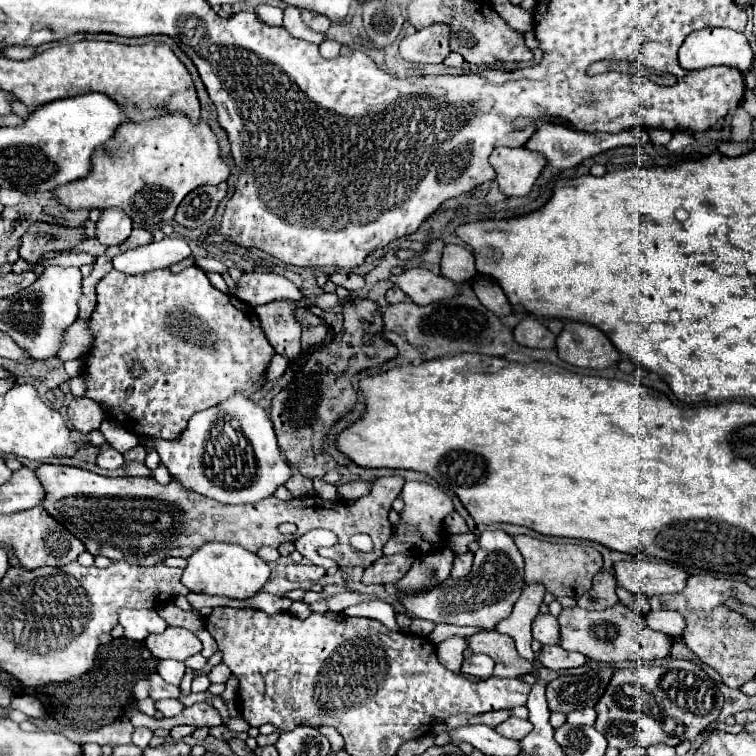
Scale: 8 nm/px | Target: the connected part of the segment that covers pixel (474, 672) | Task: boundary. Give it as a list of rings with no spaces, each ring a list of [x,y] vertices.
[[[473,654],[471,658],[465,658],[461,672],[467,676],[475,676],[477,680],[489,680],[493,674],[493,660],[485,654]]]

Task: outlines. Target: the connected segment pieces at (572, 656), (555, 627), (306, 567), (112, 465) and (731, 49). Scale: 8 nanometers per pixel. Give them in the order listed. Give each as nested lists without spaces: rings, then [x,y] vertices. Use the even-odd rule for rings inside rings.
[[[543,646],[537,660],[551,670],[565,670],[565,668],[577,668],[587,662],[587,658],[579,652],[567,652],[559,646]]]
[[[539,614],[533,622],[533,638],[541,644],[557,644],[559,642],[559,624],[551,614]]]
[[[289,564],[285,574],[291,582],[317,582],[325,576],[325,568],[315,564]]]
[[[107,448],[105,452],[101,452],[99,456],[97,456],[97,466],[101,466],[101,468],[105,468],[105,470],[115,470],[115,468],[121,468],[123,466],[123,456],[117,452],[117,450],[113,450],[113,448]]]
[[[703,28],[685,38],[679,48],[679,64],[687,70],[727,64],[745,72],[753,64],[753,50],[743,32]]]

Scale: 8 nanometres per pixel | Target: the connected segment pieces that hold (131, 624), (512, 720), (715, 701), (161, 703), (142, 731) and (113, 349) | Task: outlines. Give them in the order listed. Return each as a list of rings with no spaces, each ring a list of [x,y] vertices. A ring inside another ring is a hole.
[[[119,610],[119,624],[123,626],[123,636],[129,640],[145,640],[149,634],[161,634],[167,622],[155,610]]]
[[[509,716],[503,724],[499,724],[495,730],[499,734],[503,734],[505,738],[513,738],[513,740],[521,740],[531,732],[531,722],[529,720],[521,720],[517,716]]]
[[[669,660],[663,666],[639,666],[639,668],[621,668],[613,672],[613,678],[607,686],[607,692],[595,704],[597,722],[595,728],[607,738],[609,746],[623,750],[629,746],[651,746],[657,742],[677,746],[685,740],[693,742],[709,722],[715,722],[723,708],[723,694],[719,684],[697,664],[689,660]]]
[[[175,698],[157,700],[155,706],[157,706],[157,710],[161,710],[165,716],[177,716],[177,714],[181,714],[181,712],[185,710],[185,706],[183,706],[179,700],[175,700]]]
[[[139,728],[139,730],[133,732],[133,744],[137,744],[139,748],[147,748],[151,736],[153,736],[151,730],[147,730],[147,728]]]
[[[189,266],[179,274],[171,274],[169,270],[151,270],[151,272],[145,272],[145,274],[135,274],[135,276],[121,274],[117,270],[107,272],[97,282],[97,306],[95,306],[87,326],[91,328],[91,338],[93,340],[91,340],[89,354],[85,356],[85,362],[83,362],[83,378],[85,378],[85,384],[87,384],[85,398],[91,398],[93,402],[97,402],[101,406],[107,406],[105,414],[109,416],[107,418],[109,422],[115,422],[117,426],[121,426],[121,428],[125,428],[125,430],[129,430],[129,432],[133,432],[137,436],[143,436],[143,438],[179,440],[181,432],[187,428],[187,422],[195,412],[219,406],[231,394],[243,394],[243,396],[255,394],[265,384],[265,372],[267,372],[267,366],[269,366],[269,362],[271,362],[271,358],[275,354],[273,346],[267,342],[263,330],[259,328],[259,320],[255,316],[255,308],[243,304],[241,300],[235,300],[235,296],[231,296],[231,294],[219,292],[215,286],[211,286],[211,282],[205,276],[205,272],[201,268],[197,268],[197,266]],[[135,362],[139,362],[143,366],[143,372],[139,376],[133,376],[133,372],[131,372],[131,366]]]

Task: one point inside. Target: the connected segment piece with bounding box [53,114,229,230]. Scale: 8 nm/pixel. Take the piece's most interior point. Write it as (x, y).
(146, 169)

